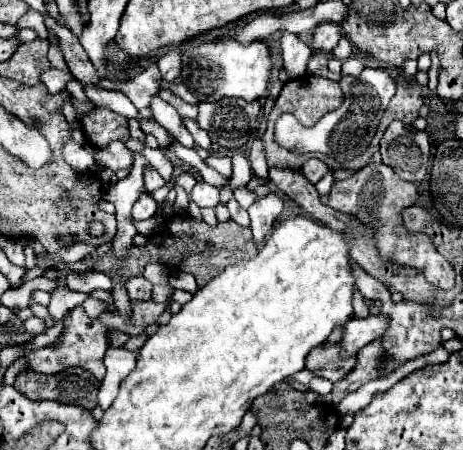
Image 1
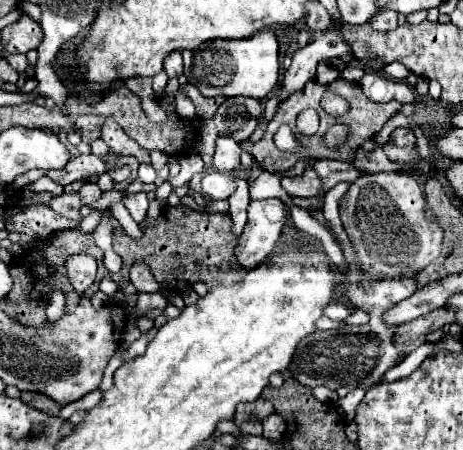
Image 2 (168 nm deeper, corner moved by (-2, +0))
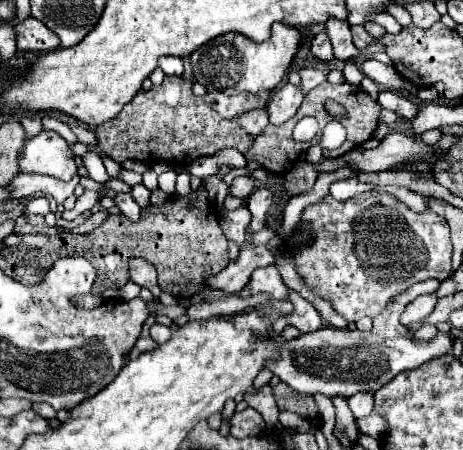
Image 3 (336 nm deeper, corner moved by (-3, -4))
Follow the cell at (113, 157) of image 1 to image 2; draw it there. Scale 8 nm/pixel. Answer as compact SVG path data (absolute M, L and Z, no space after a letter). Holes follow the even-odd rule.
M109 150L105 156L81 154L75 160L69 160L67 168L63 168L63 170L49 170L47 176L53 178L57 184L65 186L65 184L71 184L75 180L87 178L87 176L101 176L107 170L119 168L119 158L121 158L121 154L117 154L113 150Z

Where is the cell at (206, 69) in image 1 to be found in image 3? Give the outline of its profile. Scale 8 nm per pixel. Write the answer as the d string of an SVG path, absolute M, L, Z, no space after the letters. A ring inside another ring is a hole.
M274 24L272 36L264 42L254 42L242 34L228 32L216 36L214 40L202 44L198 50L192 52L190 60L194 66L194 80L204 84L208 92L252 92L256 94L260 88L274 90L290 70L290 64L302 44L300 32L294 26Z

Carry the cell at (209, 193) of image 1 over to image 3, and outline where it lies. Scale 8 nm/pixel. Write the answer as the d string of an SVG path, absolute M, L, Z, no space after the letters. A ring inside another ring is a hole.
M240 176L240 178L236 178L236 180L232 182L230 192L232 192L234 196L246 200L246 198L256 190L256 186L258 186L258 184L256 184L256 180L254 180L252 176Z

